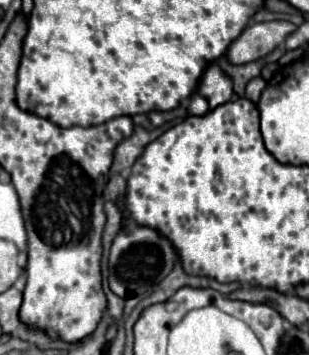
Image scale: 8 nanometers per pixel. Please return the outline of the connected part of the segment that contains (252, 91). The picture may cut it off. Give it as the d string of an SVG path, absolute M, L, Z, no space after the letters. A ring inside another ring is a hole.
M255 77L255 79L249 81L249 85L247 85L247 89L245 89L245 97L251 99L253 103L257 103L263 89L265 89L265 79L263 79L263 77Z

